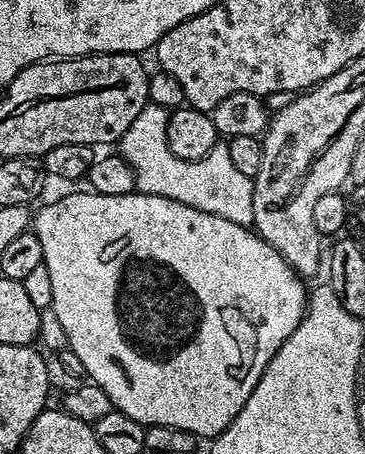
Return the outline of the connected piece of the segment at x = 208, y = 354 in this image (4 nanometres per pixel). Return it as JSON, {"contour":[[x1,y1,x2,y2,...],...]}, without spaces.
{"contour":[[93,190,85,191,70,192,44,205,32,216,33,234,43,247,42,263,52,278,52,307,67,334,69,348,74,351,76,358,80,358,80,362,84,362,84,370,92,383,100,386,100,390,104,390,104,394,108,394,114,403,115,409,128,414,128,418,144,426,176,426,199,438,219,436,234,421,236,414,240,414,244,402,248,402,248,394,256,390,256,382,260,382,268,362,272,362,276,350,280,350,288,334,296,330,305,316,308,288,302,285,305,284,303,277,292,266,288,266,285,258,275,248,268,246,268,242,264,242,257,232,236,222,228,222,228,218,204,214,204,210,192,210,192,206,159,196,102,196]]}

